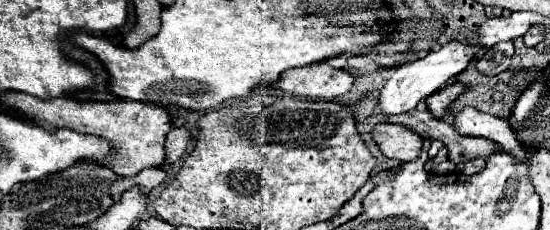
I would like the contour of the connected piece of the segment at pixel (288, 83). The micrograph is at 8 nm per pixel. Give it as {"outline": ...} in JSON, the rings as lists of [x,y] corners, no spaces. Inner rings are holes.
{"outline":[[[316,63],[316,65],[284,71],[280,79],[272,83],[272,87],[298,97],[332,101],[348,93],[352,87],[352,81],[354,79],[350,73],[334,69],[326,63]]]}

